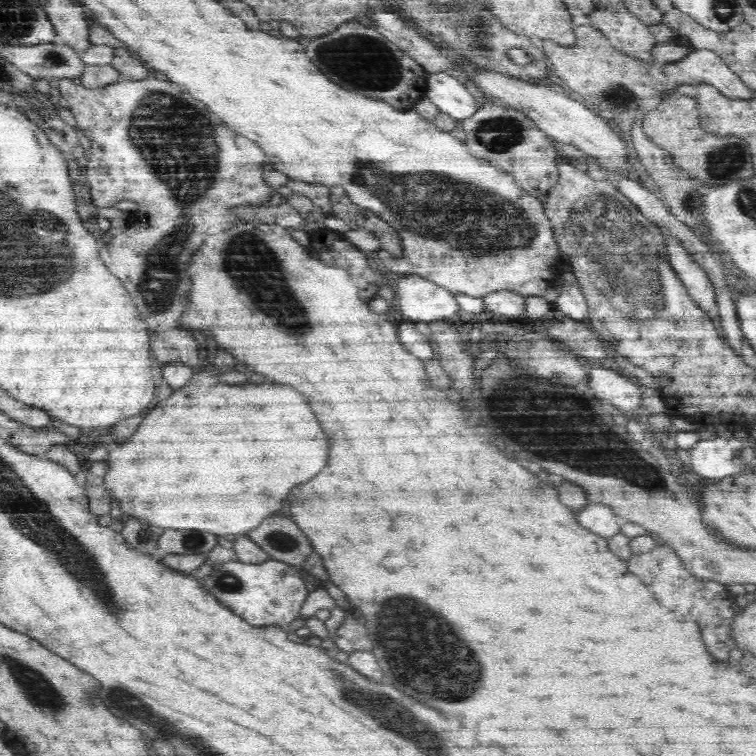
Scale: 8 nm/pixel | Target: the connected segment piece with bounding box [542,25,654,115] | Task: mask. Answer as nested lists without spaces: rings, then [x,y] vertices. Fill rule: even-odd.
[[[591,25],[574,26],[572,33],[576,38],[570,46],[558,44],[550,38],[542,38],[543,52],[552,74],[563,82],[565,91],[586,102],[586,106],[610,110],[616,115],[627,110],[639,111],[638,106],[641,106],[642,100],[654,98],[651,76],[646,72],[645,61],[617,51],[605,34]]]

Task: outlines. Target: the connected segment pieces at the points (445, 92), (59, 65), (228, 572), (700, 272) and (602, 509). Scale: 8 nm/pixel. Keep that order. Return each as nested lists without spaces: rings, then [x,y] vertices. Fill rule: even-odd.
[[[446,71],[428,74],[426,97],[458,122],[470,118],[479,109],[466,86]]]
[[[60,41],[32,46],[9,46],[2,48],[2,56],[6,56],[8,62],[14,62],[20,70],[30,73],[36,79],[73,79],[82,76],[86,66],[79,53]]]
[[[268,559],[263,563],[248,564],[228,561],[228,564],[222,566],[222,570],[224,570],[224,576],[218,576],[214,572],[206,576],[200,582],[202,590],[208,592],[210,596],[216,596],[220,602],[228,606],[228,610],[238,614],[248,624],[282,629],[297,618],[302,618],[302,602],[311,584],[308,583],[308,577],[302,576],[296,566],[293,567],[274,559]],[[214,578],[222,578],[222,580],[214,580]]]
[[[671,239],[668,251],[672,267],[675,268],[696,304],[706,313],[714,310],[719,305],[719,301],[707,272],[692,260],[692,257],[682,245],[678,244],[678,241]]]
[[[588,501],[584,508],[580,512],[576,512],[574,516],[580,527],[607,538],[625,530],[619,517],[609,505],[604,503]]]

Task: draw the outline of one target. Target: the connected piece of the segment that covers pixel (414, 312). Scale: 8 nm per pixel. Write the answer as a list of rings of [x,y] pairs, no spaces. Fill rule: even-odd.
[[[411,274],[398,280],[393,303],[400,306],[400,310],[406,318],[420,320],[420,322],[432,322],[436,318],[448,318],[448,316],[454,316],[459,312],[455,293],[435,282]]]

